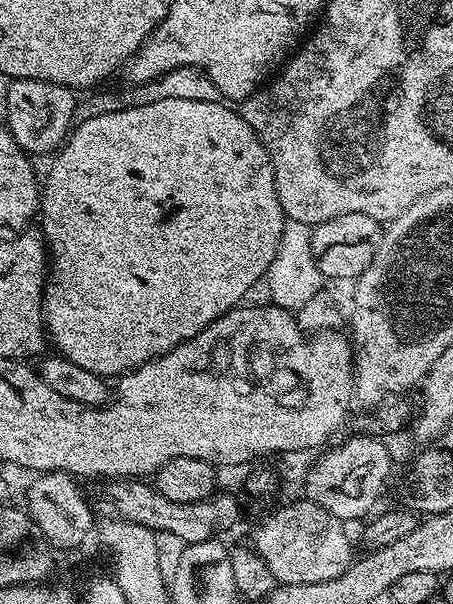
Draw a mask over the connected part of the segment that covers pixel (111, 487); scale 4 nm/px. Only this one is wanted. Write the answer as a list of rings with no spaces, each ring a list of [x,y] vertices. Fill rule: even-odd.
[[[141,477],[128,479],[110,479],[101,481],[97,487],[97,499],[116,518],[125,519],[128,523],[143,525],[154,533],[166,531],[174,535],[181,545],[205,545],[216,535],[229,531],[241,519],[241,503],[233,495],[214,493],[208,499],[194,503],[169,501],[163,493],[156,490],[152,482]]]

